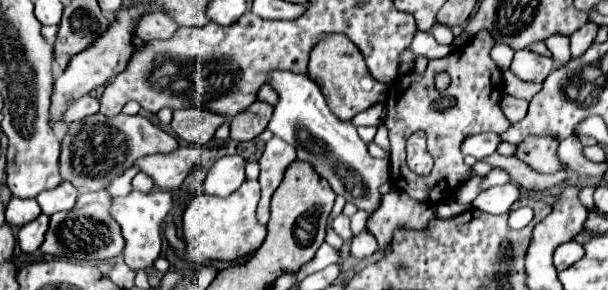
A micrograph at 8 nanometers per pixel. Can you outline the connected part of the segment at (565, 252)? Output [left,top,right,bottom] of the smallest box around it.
[555,242,583,272]

